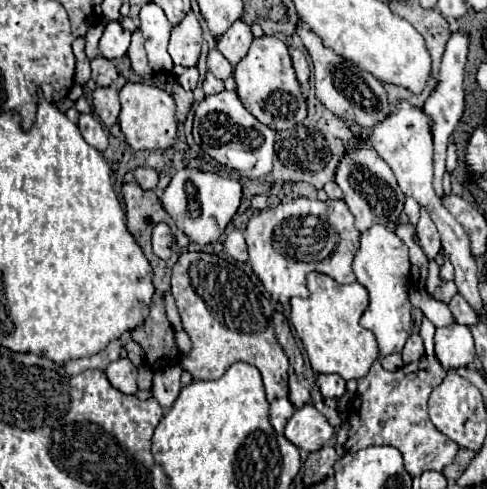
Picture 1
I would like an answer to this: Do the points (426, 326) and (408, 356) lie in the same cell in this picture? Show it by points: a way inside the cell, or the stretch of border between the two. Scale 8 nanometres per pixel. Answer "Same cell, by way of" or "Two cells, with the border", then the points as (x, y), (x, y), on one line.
Two cells, with the border (417, 330), (418, 333), (421, 335), (421, 338), (424, 340), (426, 354)

